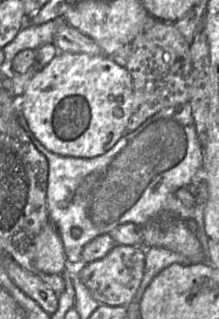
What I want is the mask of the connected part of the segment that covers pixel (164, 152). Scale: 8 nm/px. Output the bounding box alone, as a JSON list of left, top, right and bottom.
[17,102,203,262]

